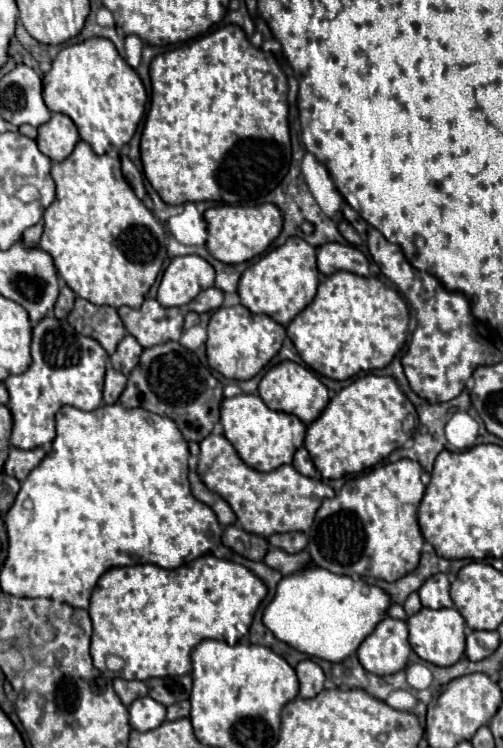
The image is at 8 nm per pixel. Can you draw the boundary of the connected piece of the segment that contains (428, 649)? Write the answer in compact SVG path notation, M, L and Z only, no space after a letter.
M422 608L414 616L408 618L408 630L410 630L410 646L412 650L426 662L432 662L436 666L448 666L456 664L464 656L464 618L456 608L440 608L440 610L430 610Z

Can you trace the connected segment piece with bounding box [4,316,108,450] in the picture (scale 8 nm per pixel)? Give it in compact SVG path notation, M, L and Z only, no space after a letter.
M46 316L40 322L34 324L32 328L32 364L24 374L18 376L8 376L4 380L10 400L8 408L12 412L12 434L10 434L10 444L16 448L36 448L44 446L54 440L54 414L64 406L70 404L80 410L94 410L102 404L102 388L104 388L104 370L106 370L106 352L104 348L88 338L78 334L66 320L56 320L54 316Z

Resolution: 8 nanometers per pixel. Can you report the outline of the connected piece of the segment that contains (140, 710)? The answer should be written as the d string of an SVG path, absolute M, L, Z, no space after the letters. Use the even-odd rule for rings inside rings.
M150 696L134 700L128 712L130 712L130 726L138 732L148 732L158 728L166 718L166 708L160 702L152 700Z

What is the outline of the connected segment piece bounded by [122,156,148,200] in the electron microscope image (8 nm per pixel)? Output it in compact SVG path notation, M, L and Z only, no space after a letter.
M122 156L122 172L124 172L124 178L126 182L132 186L132 190L136 192L136 196L140 200L144 200L148 194L146 194L146 186L144 186L144 176L140 174L140 170L126 158Z

